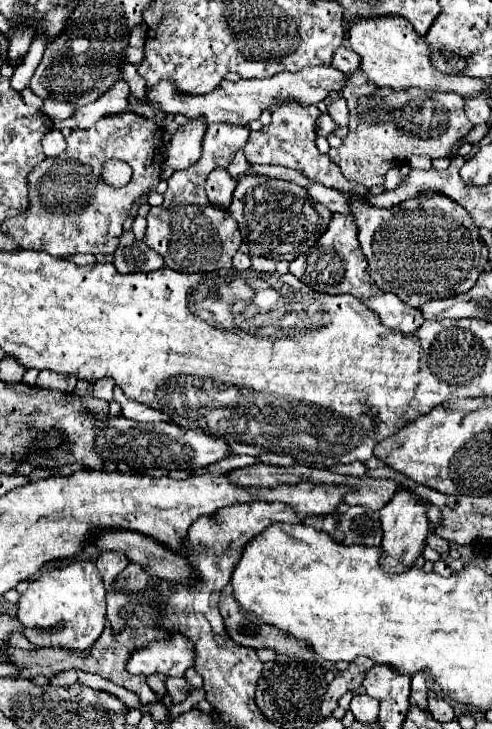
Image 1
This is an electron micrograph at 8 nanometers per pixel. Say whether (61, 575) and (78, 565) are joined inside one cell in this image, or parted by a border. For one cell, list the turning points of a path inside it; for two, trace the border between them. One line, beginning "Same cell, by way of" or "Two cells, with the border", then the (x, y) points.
Same cell, by way of (69, 574)

